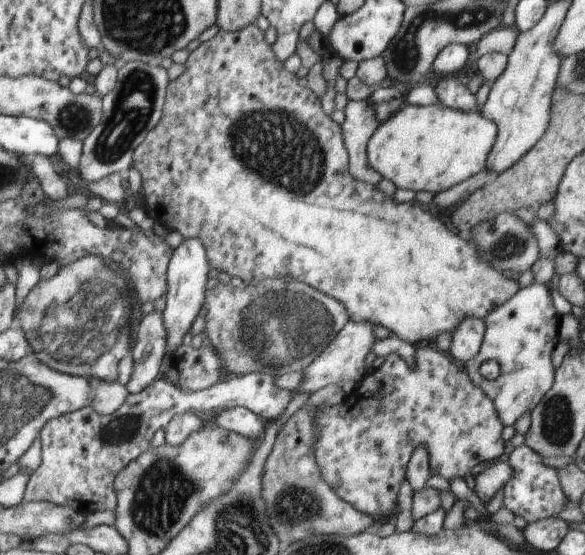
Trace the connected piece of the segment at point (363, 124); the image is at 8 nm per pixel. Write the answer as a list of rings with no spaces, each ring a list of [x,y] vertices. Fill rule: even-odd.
[[[369,98],[349,100],[345,109],[342,137],[349,155],[349,172],[358,180],[376,186],[383,177],[370,167],[367,143],[381,124]]]

